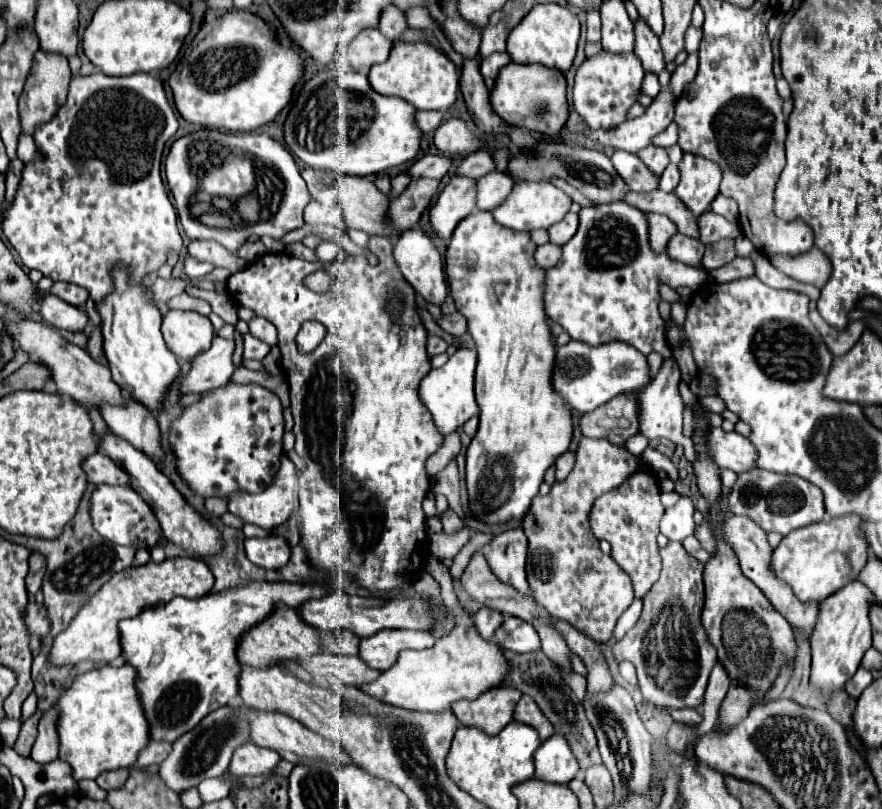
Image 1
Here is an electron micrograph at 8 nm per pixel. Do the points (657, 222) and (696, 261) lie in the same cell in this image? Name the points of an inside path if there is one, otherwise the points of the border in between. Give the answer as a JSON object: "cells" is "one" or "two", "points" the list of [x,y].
{"cells":"two","points":[[666,252],[670,239],[672,239],[672,237],[679,232]]}

